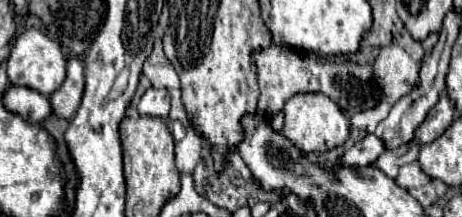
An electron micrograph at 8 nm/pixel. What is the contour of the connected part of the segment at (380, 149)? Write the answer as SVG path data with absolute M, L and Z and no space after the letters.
M369 134L363 140L355 142L353 148L345 150L345 154L339 158L341 166L355 166L355 168L363 168L363 166L371 166L375 162L375 158L379 158L379 154L385 152L383 142L375 136Z

